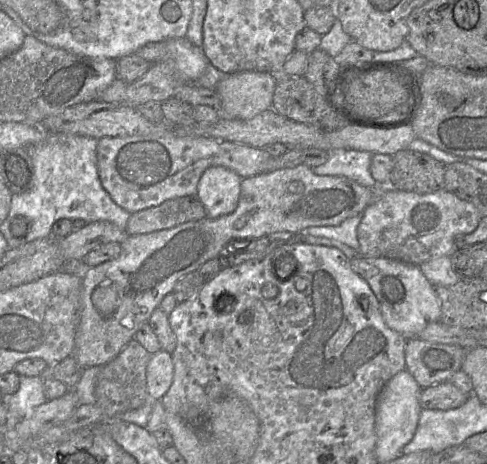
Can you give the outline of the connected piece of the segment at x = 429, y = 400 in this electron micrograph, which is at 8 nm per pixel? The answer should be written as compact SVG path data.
M445 381L422 389L419 402L422 409L449 410L460 407L467 399L468 394Z

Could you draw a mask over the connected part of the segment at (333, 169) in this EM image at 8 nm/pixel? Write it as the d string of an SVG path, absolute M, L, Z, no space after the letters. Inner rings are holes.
M331 149L328 160L311 168L319 176L342 176L364 187L374 187L376 181L370 173L373 153L352 149Z

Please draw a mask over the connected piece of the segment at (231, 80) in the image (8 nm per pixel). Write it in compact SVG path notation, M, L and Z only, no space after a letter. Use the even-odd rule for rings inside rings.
M242 71L226 75L216 86L221 100L221 116L248 120L270 109L276 85L276 75L269 72Z

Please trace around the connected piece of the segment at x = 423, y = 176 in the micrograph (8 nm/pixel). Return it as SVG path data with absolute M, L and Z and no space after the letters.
M400 150L392 156L389 185L393 189L418 194L443 189L446 165L428 154Z

